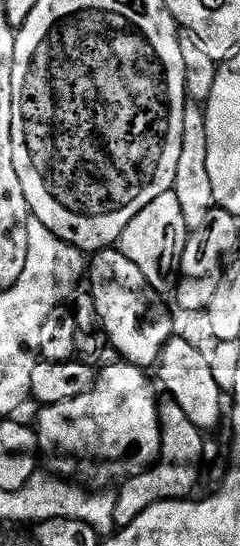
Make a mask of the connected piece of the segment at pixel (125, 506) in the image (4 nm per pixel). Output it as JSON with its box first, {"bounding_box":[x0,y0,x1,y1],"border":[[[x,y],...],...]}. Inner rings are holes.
{"bounding_box":[115,397,204,528],"border":[[[170,397],[164,398],[159,405],[159,428],[163,434],[163,447],[159,450],[157,462],[139,475],[133,475],[118,488],[115,495],[116,528],[133,525],[149,505],[157,505],[170,499],[185,499],[199,483],[199,466],[203,463],[204,432],[200,431],[193,421],[189,421],[189,413],[177,405]]]}

